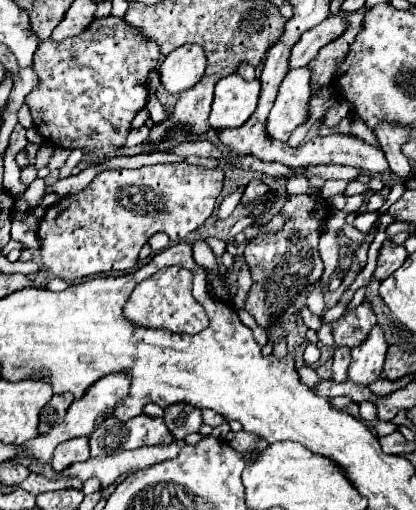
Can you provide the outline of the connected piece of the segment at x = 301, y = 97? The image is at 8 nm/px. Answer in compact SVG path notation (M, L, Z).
M303 66L289 70L283 80L283 86L279 86L277 100L267 118L267 130L271 130L273 138L289 140L291 132L307 120L309 96L311 96L311 68Z

